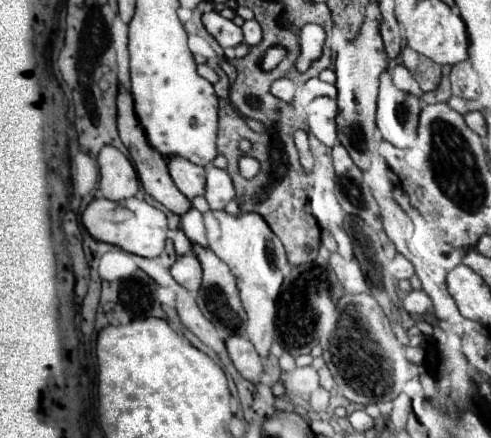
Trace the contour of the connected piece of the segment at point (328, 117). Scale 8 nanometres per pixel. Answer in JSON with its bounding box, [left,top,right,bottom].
[308,97,336,147]

